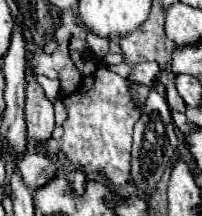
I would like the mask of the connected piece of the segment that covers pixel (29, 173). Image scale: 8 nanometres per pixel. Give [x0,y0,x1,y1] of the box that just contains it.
[19,151,57,191]

